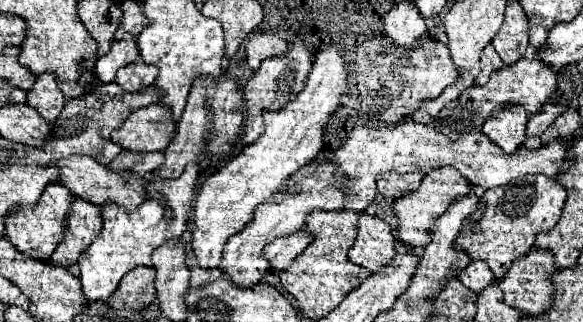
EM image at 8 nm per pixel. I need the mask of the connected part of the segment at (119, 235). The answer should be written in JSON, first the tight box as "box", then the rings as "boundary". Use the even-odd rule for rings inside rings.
{"box":[79,163,201,301],"boundary":[[[193,163],[185,167],[185,171],[181,173],[181,179],[153,177],[145,189],[147,193],[161,195],[161,203],[149,197],[147,203],[141,203],[137,207],[137,211],[125,211],[113,203],[101,207],[103,229],[97,235],[97,239],[89,245],[89,249],[81,255],[81,261],[79,261],[79,269],[81,269],[79,279],[83,283],[83,295],[89,301],[109,299],[125,273],[129,273],[139,265],[151,267],[153,265],[151,253],[157,247],[165,245],[167,241],[179,239],[187,231],[187,221],[189,221],[189,211],[191,211],[193,193],[197,187],[199,171],[201,171],[201,165]],[[165,207],[171,209],[171,215],[165,215]]]}

